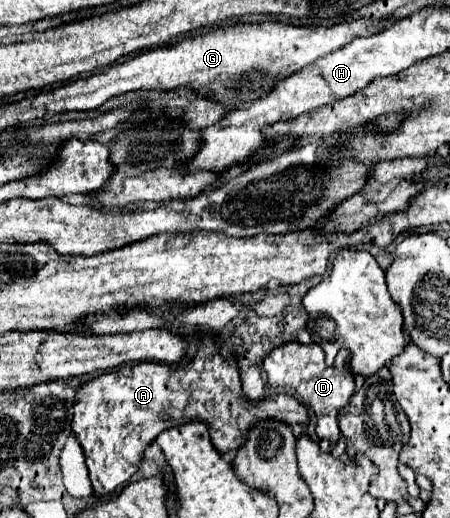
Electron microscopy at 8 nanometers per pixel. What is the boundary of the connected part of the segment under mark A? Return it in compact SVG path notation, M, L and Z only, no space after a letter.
M217 335L201 337L203 341L195 357L177 369L163 363L137 363L99 375L77 391L71 427L85 451L93 489L111 489L111 493L137 473L137 463L147 445L169 427L165 409L195 409L195 419L207 423L211 441L219 453L237 451L247 431L261 419L277 417L287 425L309 423L307 407L289 393L259 401L247 399L241 389L237 355L223 357Z

